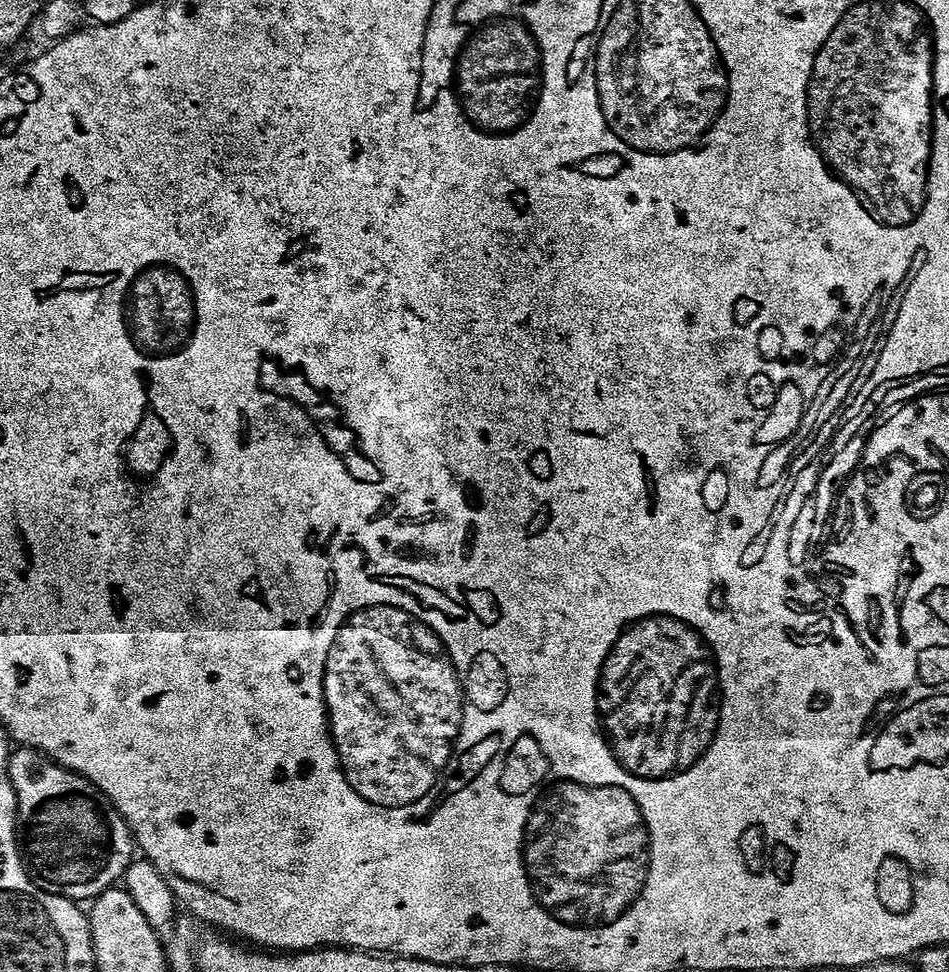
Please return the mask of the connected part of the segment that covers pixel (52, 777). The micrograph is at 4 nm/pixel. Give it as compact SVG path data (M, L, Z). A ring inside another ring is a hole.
M17 747L8 773L20 803L22 852L31 875L51 891L77 902L95 901L123 881L138 852L132 828L98 786L62 768L36 748Z

